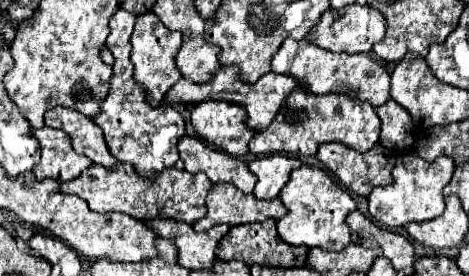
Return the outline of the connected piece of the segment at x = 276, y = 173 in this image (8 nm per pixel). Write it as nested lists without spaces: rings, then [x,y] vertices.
[[[269,155],[261,159],[253,159],[249,163],[249,171],[257,175],[255,185],[255,197],[257,199],[275,199],[279,197],[279,191],[287,183],[293,169],[301,167],[301,161],[297,157],[287,155]]]

